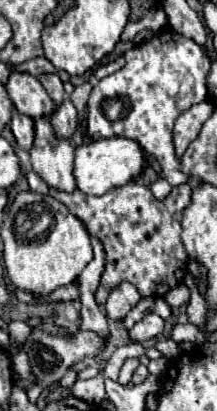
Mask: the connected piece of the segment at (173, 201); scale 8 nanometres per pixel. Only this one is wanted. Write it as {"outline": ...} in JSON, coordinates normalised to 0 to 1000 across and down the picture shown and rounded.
{"outline":[[[618,440],[525,455],[498,470],[433,479],[396,470],[267,470],[240,460],[249,484],[295,494],[341,518],[406,567],[479,591],[488,655],[442,708],[452,742],[479,742],[498,713],[562,684],[608,689],[654,723],[756,723],[783,703],[820,698],[857,674],[857,611],[829,586],[839,513],[885,494],[885,450],[848,445],[793,460],[765,484],[719,484],[673,450]]]}

